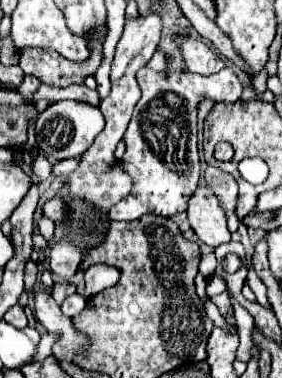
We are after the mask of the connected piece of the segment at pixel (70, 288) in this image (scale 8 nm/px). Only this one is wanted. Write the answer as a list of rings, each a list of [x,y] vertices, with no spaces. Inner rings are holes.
[[[61,280],[61,282],[55,284],[55,288],[53,288],[51,294],[53,294],[53,298],[55,298],[57,302],[61,302],[63,298],[71,296],[73,292],[75,292],[75,284],[73,284],[73,282],[63,282],[63,280]]]

